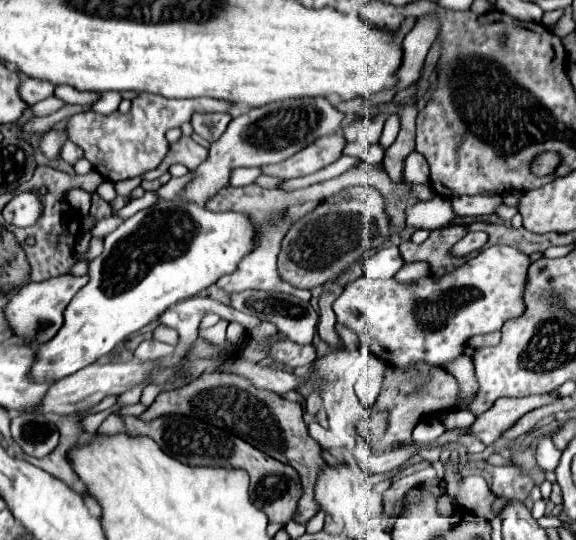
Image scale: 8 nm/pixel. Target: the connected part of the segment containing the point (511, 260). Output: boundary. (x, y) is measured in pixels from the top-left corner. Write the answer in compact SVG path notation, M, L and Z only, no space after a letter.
M489 246L481 250L475 258L469 258L463 266L447 272L439 280L425 276L411 284L401 284L393 278L389 280L371 280L359 278L349 282L343 288L343 294L333 302L333 310L337 314L337 322L357 332L361 342L385 364L391 368L403 370L405 378L399 384L399 392L409 394L421 388L427 382L427 376L417 368L419 362L429 368L445 368L447 362L455 360L463 354L469 338L477 334L487 334L501 330L503 322L509 318L517 318L525 312L525 284L527 284L527 268L531 260L527 254L519 252L513 246Z

